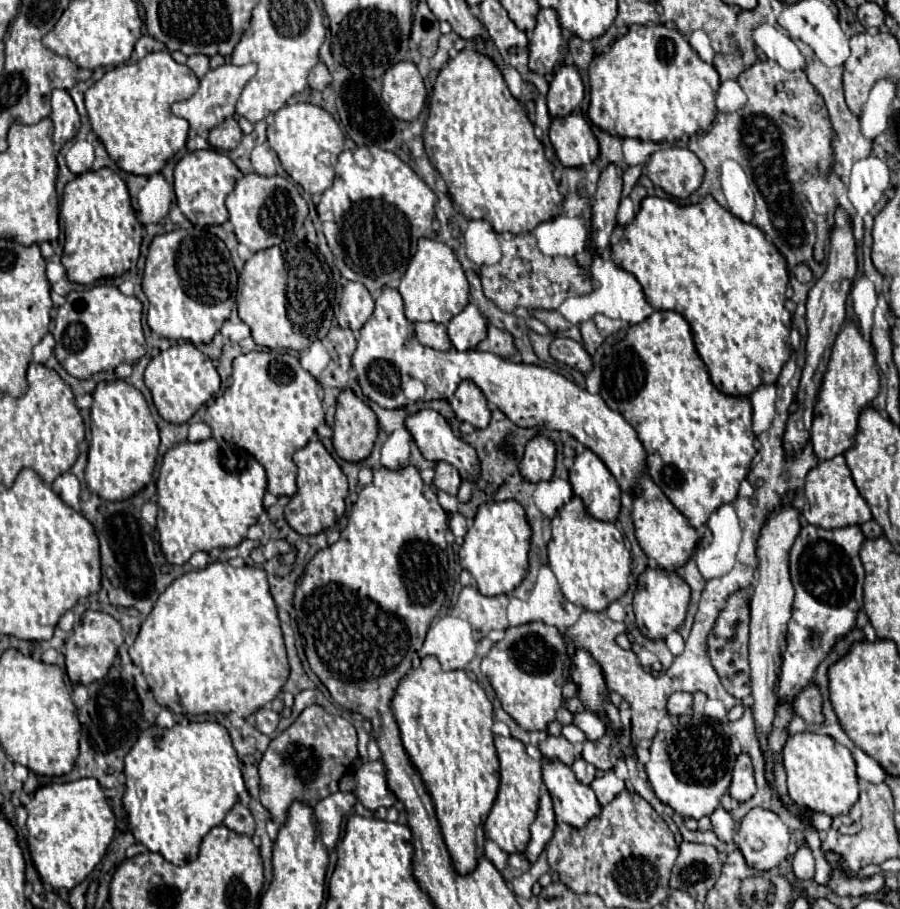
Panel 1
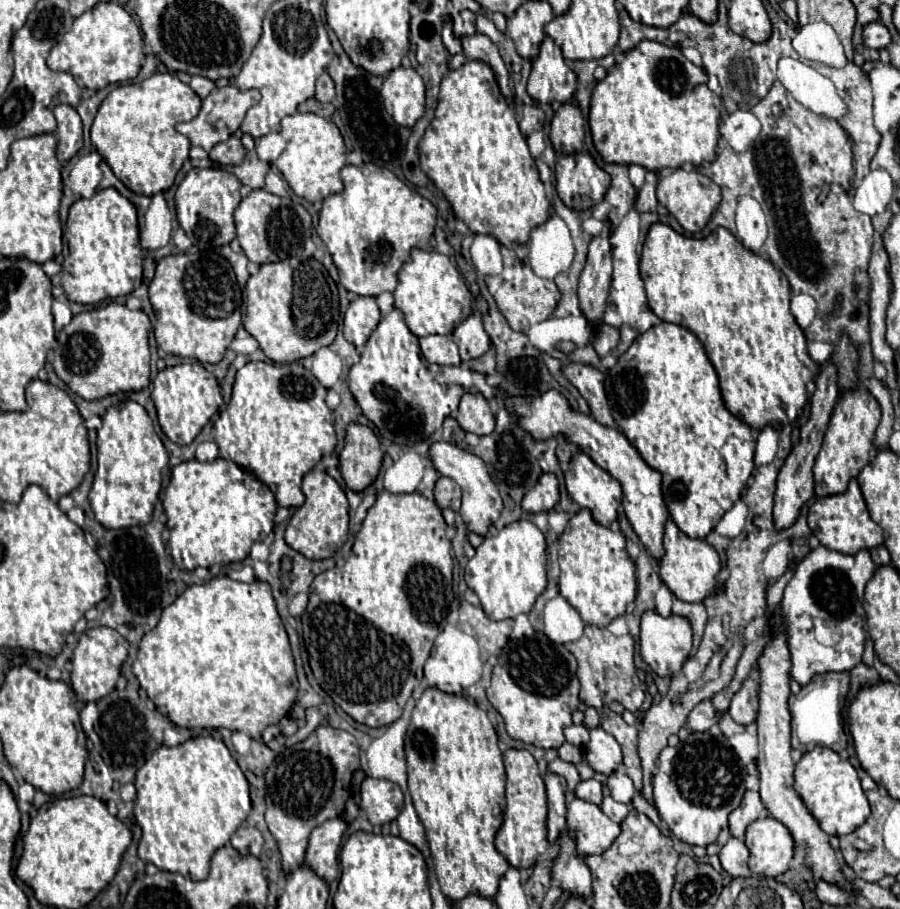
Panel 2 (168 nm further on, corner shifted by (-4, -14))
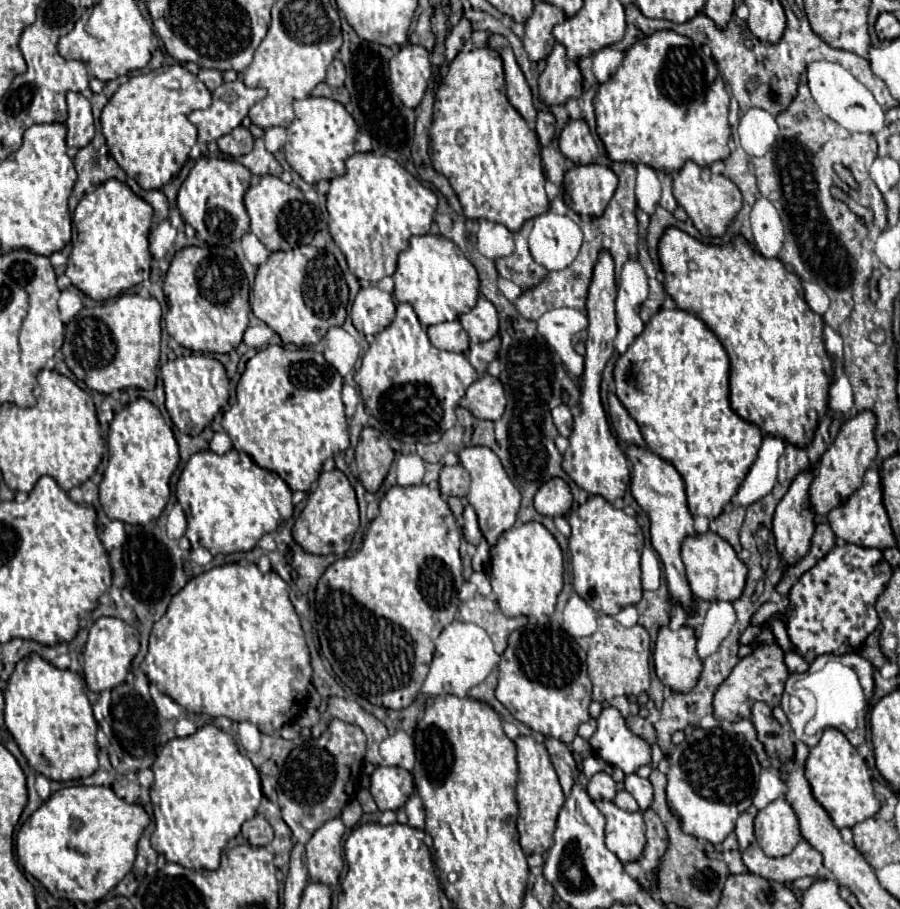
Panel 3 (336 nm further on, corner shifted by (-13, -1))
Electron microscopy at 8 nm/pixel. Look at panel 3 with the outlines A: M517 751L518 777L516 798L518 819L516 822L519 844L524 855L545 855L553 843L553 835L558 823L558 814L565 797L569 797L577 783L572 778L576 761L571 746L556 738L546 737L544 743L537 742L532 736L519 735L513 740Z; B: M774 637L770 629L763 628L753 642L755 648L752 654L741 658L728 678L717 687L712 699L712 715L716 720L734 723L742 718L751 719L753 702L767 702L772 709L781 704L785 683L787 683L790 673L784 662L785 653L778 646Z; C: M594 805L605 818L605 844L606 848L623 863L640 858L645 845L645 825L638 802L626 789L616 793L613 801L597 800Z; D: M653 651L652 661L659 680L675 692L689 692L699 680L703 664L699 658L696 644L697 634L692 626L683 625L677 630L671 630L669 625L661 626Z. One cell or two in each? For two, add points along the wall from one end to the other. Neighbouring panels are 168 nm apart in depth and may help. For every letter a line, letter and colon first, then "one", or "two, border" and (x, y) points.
A: two, border (543, 743), (554, 770), (564, 797)
B: one
C: two, border (612, 801), (628, 811), (639, 811)
D: one

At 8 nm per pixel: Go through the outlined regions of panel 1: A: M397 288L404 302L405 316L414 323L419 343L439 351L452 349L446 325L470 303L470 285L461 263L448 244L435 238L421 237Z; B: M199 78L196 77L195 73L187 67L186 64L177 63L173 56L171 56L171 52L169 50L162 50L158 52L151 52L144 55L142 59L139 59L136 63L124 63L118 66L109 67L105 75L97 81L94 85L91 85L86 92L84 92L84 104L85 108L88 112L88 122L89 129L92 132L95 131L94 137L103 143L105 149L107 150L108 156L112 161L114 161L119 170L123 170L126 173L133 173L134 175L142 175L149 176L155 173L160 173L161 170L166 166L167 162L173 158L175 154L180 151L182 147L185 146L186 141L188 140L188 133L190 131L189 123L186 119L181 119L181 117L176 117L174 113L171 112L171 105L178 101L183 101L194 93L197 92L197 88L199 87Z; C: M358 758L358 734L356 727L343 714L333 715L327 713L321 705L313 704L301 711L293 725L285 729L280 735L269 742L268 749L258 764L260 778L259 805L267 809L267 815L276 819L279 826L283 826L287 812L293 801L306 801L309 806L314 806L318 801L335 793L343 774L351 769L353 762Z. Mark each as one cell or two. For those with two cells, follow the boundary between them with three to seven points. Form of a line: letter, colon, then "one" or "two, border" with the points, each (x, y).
A: two, border (414, 324), (417, 321), (432, 320), (445, 326)
B: one
C: one

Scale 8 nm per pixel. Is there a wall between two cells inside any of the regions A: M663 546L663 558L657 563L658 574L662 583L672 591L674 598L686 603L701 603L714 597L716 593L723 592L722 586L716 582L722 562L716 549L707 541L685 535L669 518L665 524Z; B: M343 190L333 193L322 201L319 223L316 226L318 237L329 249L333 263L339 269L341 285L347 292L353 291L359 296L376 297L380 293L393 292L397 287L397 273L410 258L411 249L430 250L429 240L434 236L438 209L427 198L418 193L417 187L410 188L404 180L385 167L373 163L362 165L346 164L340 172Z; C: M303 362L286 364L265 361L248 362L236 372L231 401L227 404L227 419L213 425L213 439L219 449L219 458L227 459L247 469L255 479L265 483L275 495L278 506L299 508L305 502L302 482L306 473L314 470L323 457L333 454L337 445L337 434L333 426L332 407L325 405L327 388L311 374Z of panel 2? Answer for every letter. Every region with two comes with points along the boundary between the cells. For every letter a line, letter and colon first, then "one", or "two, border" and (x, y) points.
A: one
B: one
C: one

